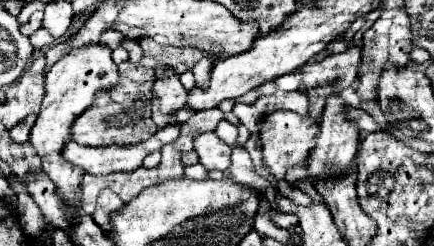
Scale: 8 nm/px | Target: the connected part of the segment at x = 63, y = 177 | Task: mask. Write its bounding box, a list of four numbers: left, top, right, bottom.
[30,45,118,221]

